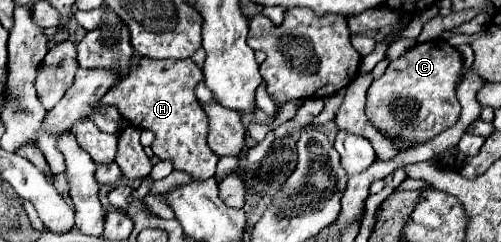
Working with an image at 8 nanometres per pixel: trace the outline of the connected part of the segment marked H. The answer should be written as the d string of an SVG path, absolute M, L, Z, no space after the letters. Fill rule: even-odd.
M143 57L143 73L131 73L125 81L111 87L101 101L115 105L133 127L153 131L153 153L159 159L171 161L177 171L185 171L193 179L209 179L215 177L219 157L207 145L209 121L195 97L195 87L201 79L203 71L191 59L155 61Z

